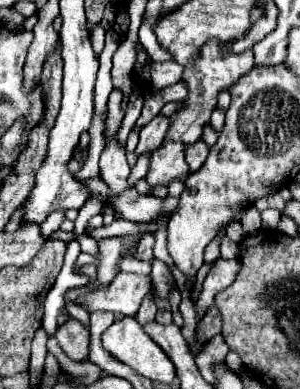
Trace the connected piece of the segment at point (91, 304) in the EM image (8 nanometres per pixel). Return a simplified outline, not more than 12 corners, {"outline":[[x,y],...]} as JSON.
{"outline":[[120,272],[86,294],[86,312],[110,310],[136,316],[148,290],[148,276]]}

